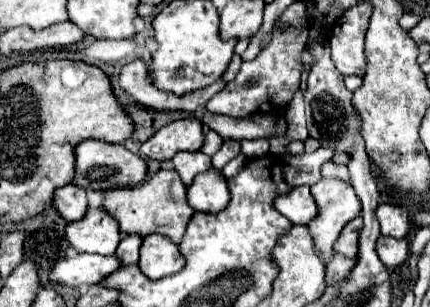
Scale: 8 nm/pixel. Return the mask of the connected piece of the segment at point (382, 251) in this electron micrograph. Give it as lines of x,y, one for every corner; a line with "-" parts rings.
380,236
378,238
378,258
382,264
390,266
400,266
408,260
408,242
406,238
390,238
390,236

